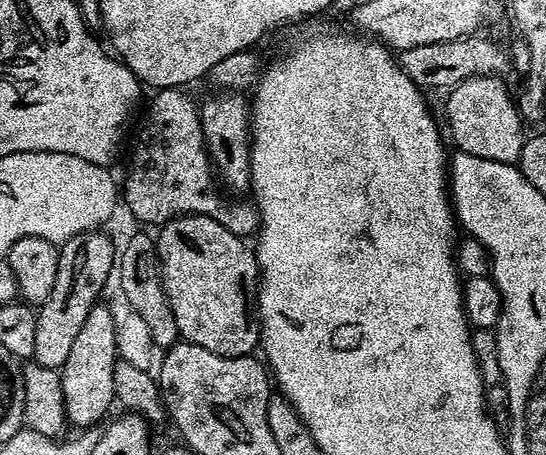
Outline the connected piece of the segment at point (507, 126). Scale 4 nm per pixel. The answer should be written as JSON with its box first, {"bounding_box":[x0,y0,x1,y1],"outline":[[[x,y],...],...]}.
{"bounding_box":[444,76,526,163],"outline":[[[500,76],[465,78],[447,91],[448,103],[444,110],[459,153],[482,156],[482,160],[519,163],[526,134],[520,131],[522,115],[517,99],[508,95],[504,80]]]}

